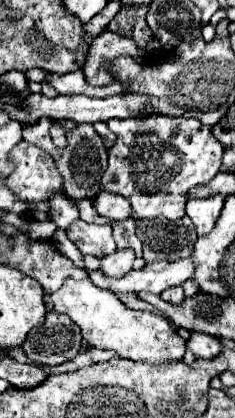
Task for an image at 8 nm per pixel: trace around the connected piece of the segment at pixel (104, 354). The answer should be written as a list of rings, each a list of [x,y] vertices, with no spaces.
[[[82,345],[82,347],[84,347],[86,351],[90,351],[92,363],[104,363],[104,361],[108,361],[108,359],[114,357],[112,351],[102,351],[102,349],[96,349],[96,347],[90,347],[90,345]]]

